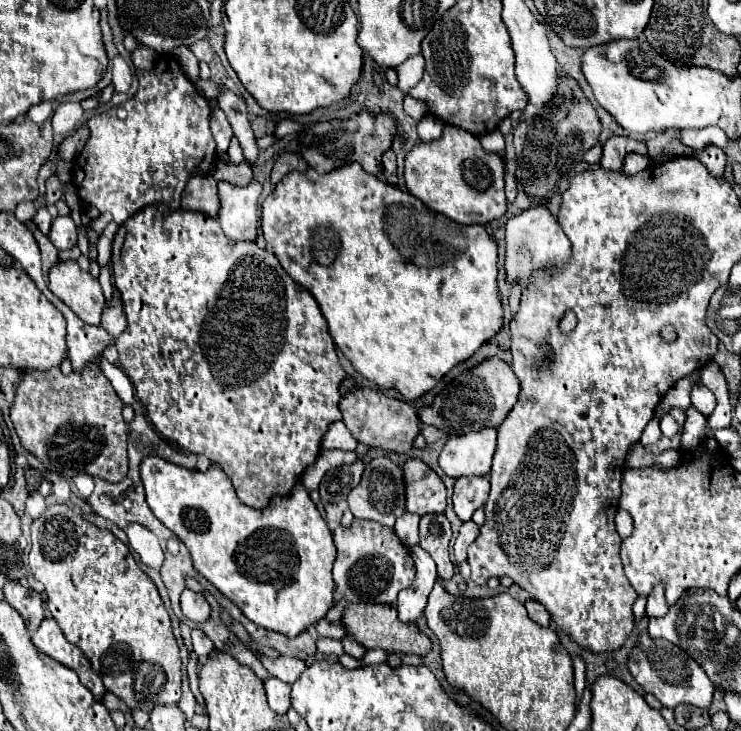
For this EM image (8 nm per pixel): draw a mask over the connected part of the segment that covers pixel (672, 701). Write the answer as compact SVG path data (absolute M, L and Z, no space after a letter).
M643 632L631 652L629 670L637 684L643 686L645 692L653 694L667 708L675 708L681 702L699 708L707 708L711 704L711 696L715 690L713 682L693 658L689 658L681 648L673 646L671 642L665 642L665 638L651 638L647 632Z

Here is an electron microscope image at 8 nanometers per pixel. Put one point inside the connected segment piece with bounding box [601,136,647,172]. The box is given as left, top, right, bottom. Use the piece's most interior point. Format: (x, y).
(615, 148)

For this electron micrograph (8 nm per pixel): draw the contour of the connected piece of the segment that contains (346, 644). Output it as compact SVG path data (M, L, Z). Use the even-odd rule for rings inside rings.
M347 636L347 638L343 638L343 648L345 648L345 654L353 656L355 660L363 660L363 656L365 656L365 652L367 652L361 644L357 644L357 642L355 642L355 640L351 640L349 636Z

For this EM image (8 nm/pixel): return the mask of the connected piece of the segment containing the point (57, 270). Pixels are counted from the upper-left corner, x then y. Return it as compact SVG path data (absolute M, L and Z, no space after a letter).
M57 262L49 270L49 290L61 298L85 324L99 326L105 296L97 278L83 272L77 262Z

